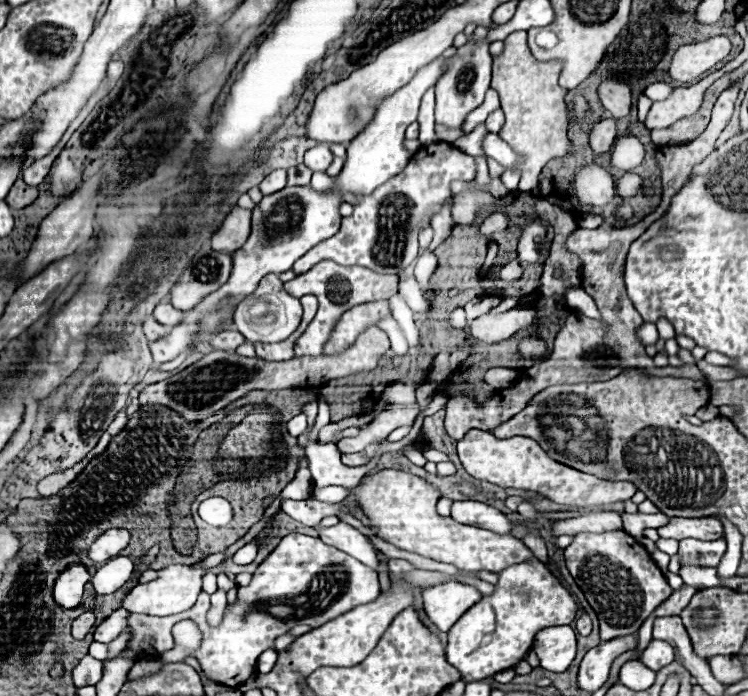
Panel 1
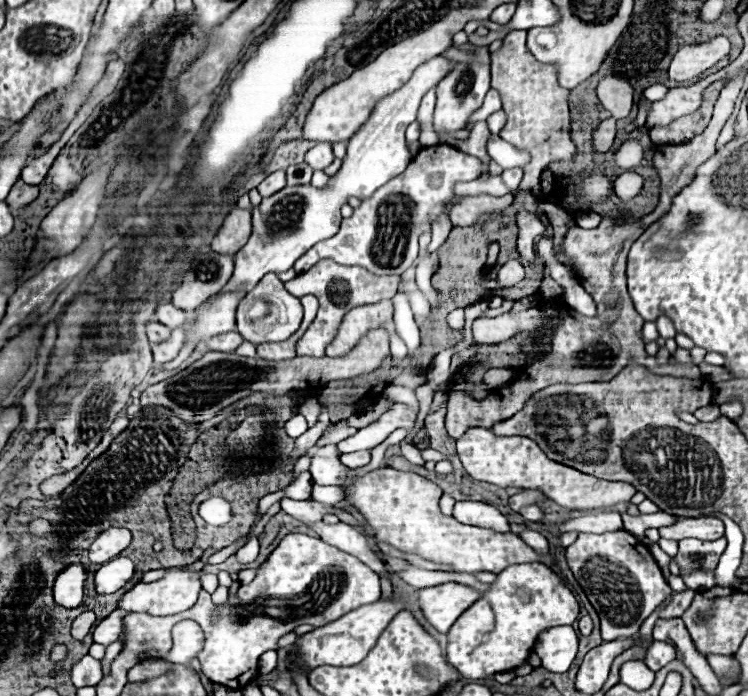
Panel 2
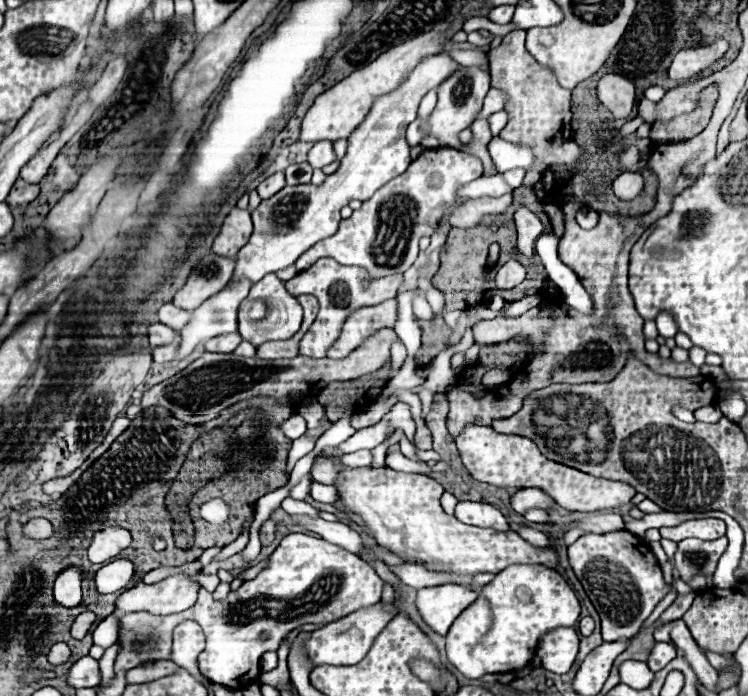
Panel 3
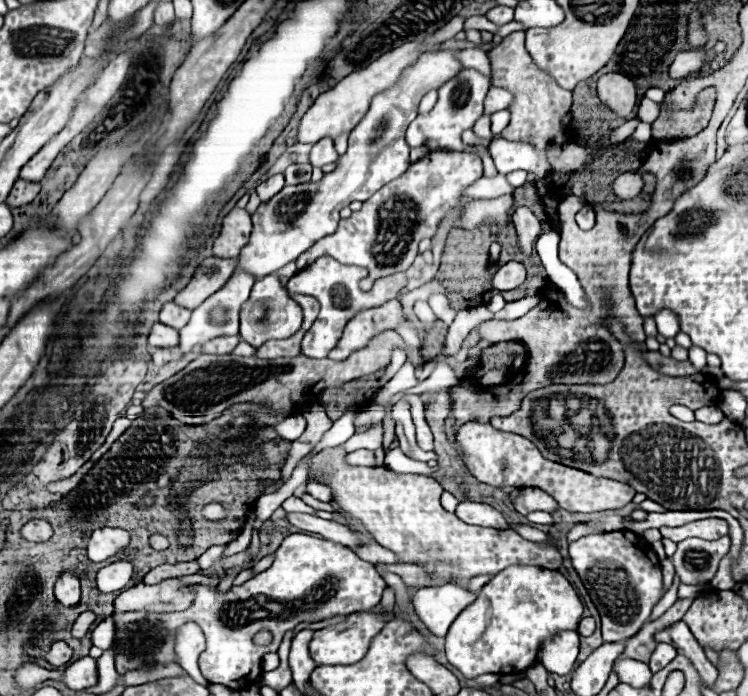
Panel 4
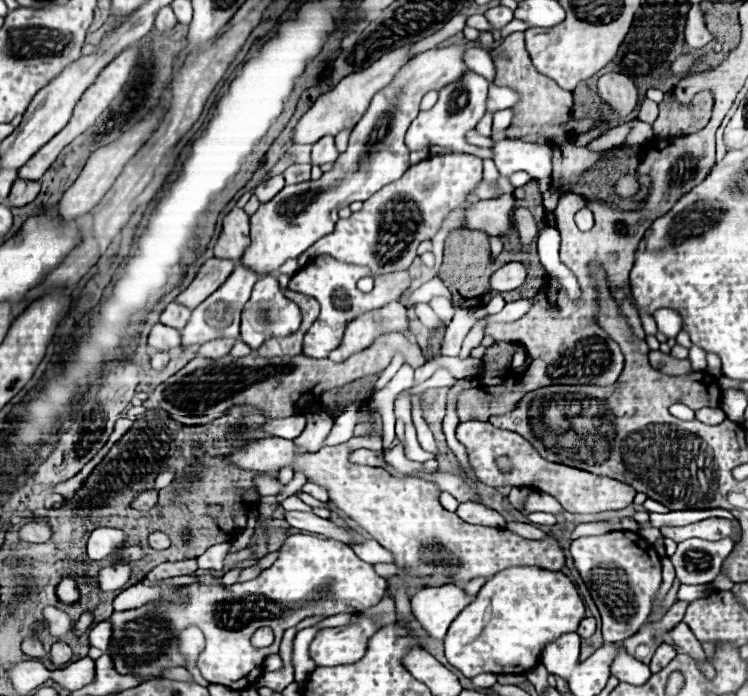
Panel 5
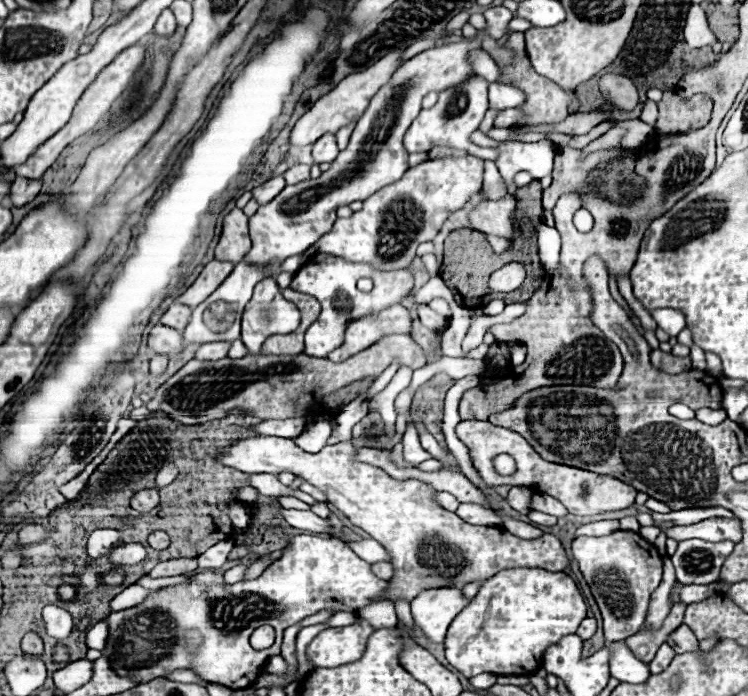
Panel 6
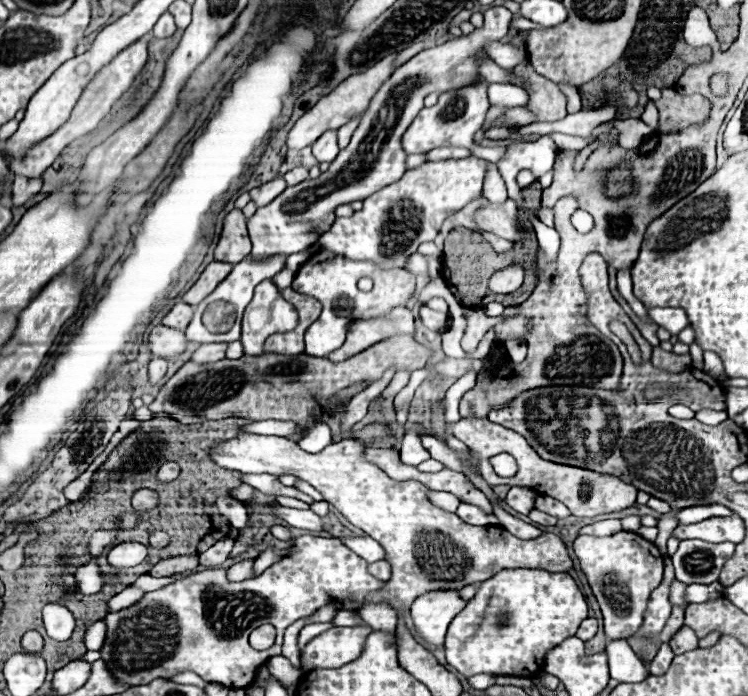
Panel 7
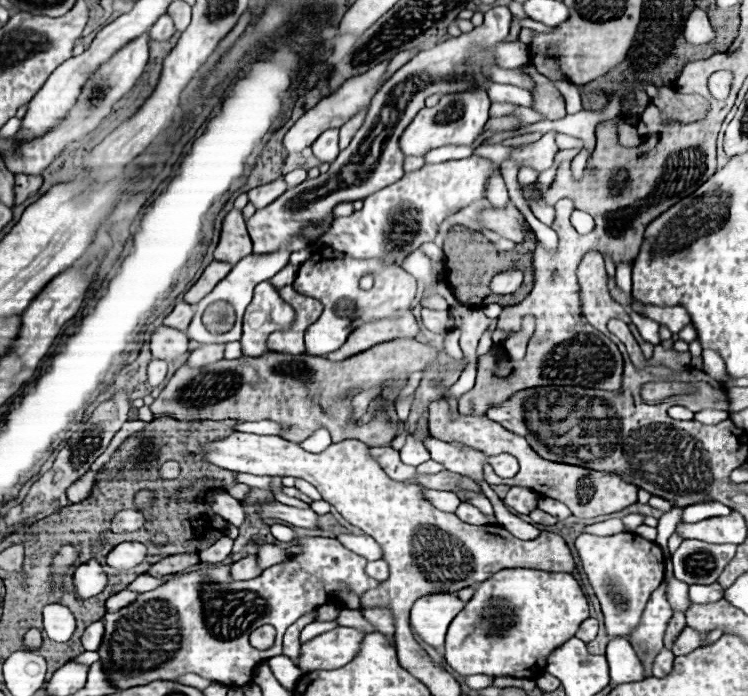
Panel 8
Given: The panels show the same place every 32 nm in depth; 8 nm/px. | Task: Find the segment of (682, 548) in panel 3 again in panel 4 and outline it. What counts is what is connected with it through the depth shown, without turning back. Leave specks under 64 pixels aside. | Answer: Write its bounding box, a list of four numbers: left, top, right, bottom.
[672,538,730,584]

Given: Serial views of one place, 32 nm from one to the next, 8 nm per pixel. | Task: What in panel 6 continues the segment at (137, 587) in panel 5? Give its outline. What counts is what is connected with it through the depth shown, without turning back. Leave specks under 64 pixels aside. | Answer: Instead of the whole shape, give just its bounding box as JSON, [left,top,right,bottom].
[110,584,152,612]

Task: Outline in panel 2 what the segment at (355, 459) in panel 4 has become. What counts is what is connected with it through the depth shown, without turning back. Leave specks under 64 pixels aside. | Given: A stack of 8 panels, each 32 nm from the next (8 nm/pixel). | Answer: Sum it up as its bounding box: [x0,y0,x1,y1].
[340,450,370,468]

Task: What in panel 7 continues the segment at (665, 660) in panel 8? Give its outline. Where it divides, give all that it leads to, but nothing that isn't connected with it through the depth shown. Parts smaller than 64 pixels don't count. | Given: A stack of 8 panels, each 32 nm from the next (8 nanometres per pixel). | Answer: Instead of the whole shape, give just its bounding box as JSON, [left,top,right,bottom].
[650,644,674,676]

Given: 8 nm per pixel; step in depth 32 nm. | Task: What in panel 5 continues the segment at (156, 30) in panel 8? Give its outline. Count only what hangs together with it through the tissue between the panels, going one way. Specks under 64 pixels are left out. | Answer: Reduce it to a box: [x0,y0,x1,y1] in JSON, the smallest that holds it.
[154,10,176,32]

